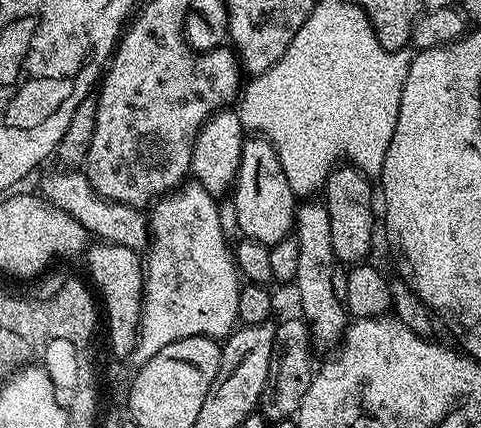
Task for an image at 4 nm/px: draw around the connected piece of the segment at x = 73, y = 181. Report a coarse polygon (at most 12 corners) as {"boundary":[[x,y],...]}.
{"boundary":[[56,168],[40,197],[94,239],[144,251],[138,207],[108,202],[77,168]]}

